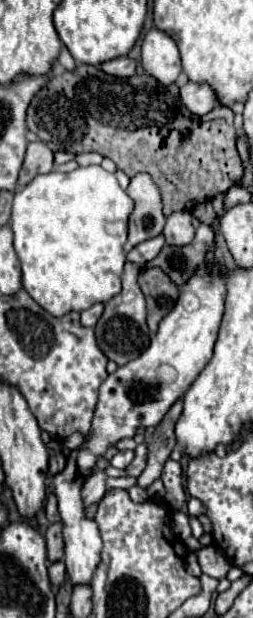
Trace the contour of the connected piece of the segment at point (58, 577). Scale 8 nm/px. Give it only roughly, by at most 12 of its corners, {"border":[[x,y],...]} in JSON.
{"border":[[61,561],[49,565],[53,585],[63,585],[65,565]]}

